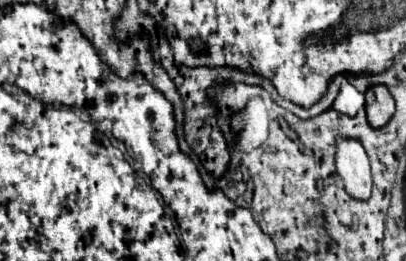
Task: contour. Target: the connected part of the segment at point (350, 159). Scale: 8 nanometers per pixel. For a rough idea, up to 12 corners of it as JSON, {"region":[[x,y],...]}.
{"region":[[337,139],[337,173],[355,199],[371,195],[371,167],[357,139]]}

